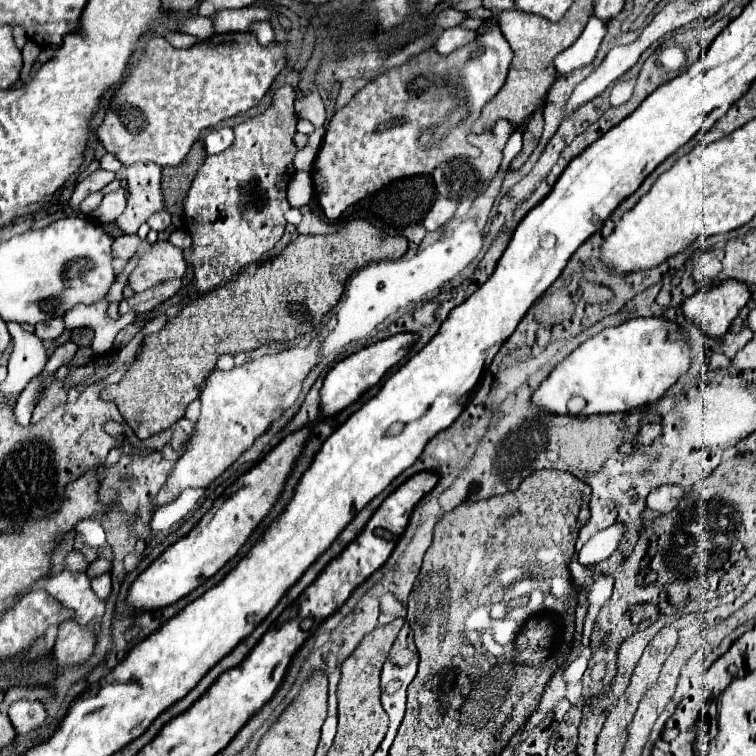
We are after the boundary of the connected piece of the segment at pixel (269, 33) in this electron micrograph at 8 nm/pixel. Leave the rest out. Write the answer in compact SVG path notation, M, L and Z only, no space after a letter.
M253 22L249 28L249 32L255 32L257 34L257 40L261 44L273 44L275 42L275 32L273 32L273 26L271 22Z

